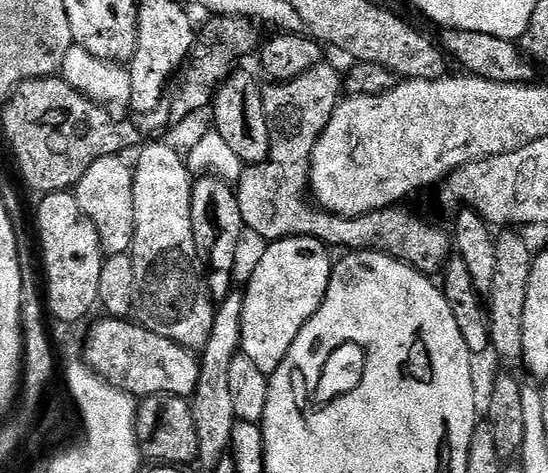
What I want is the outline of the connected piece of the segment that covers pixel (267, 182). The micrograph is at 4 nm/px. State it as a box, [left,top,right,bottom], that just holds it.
[234,63,454,278]

